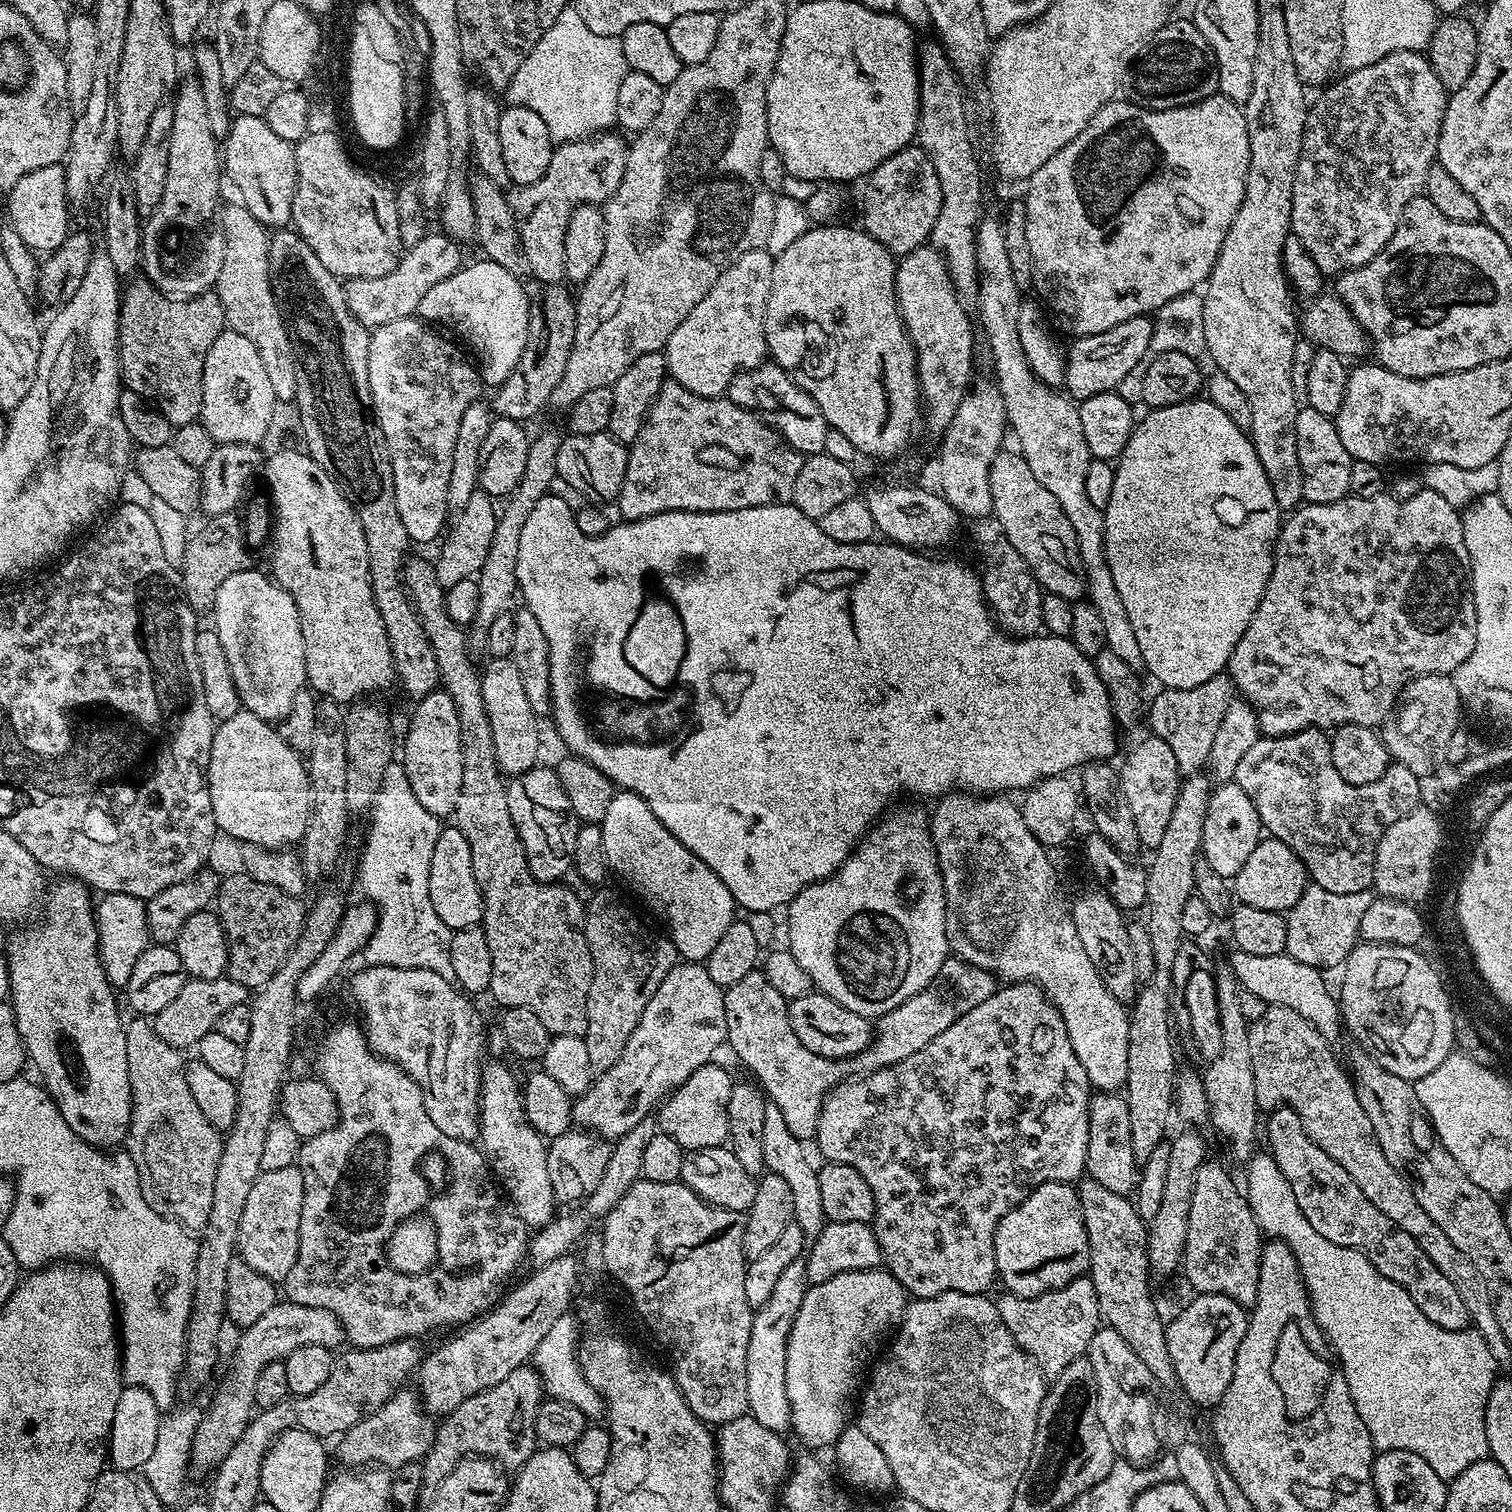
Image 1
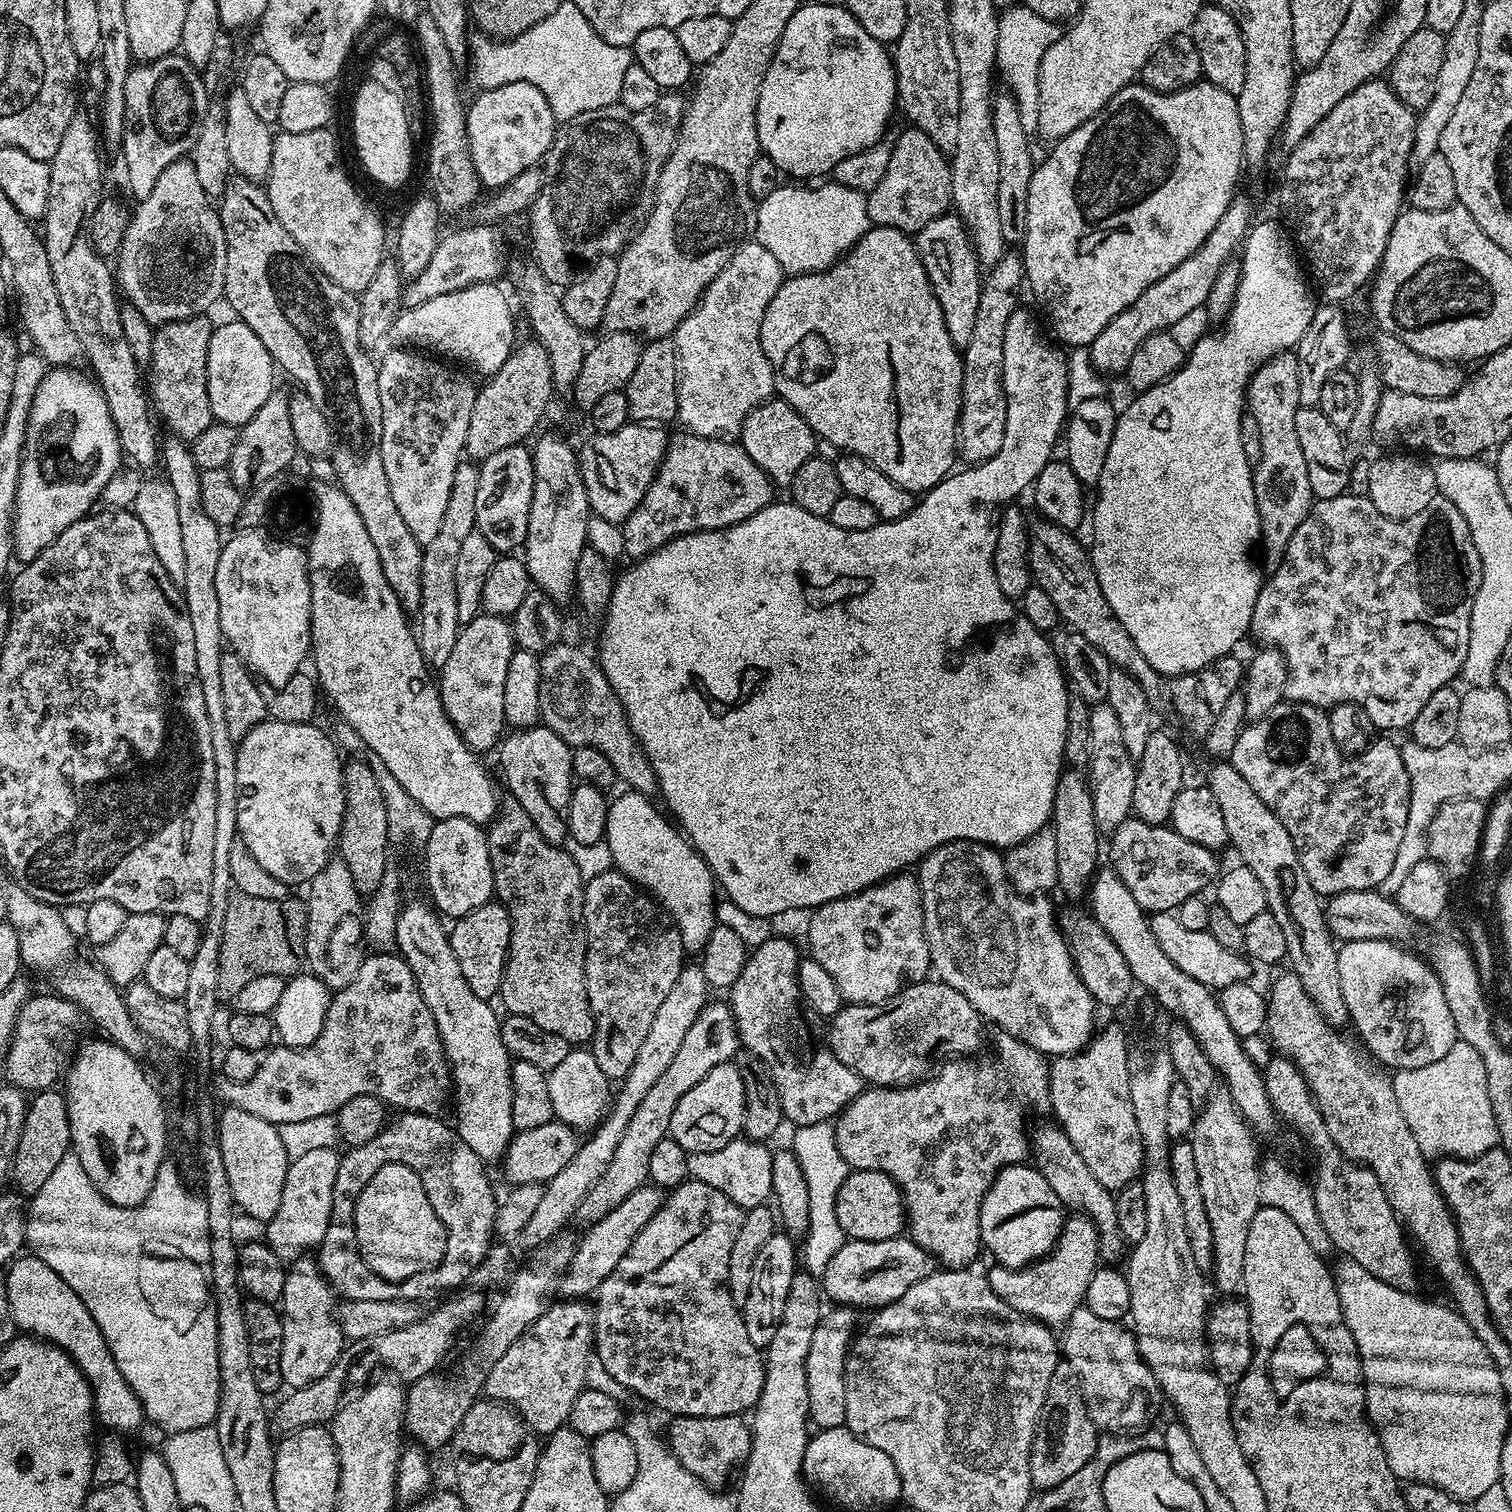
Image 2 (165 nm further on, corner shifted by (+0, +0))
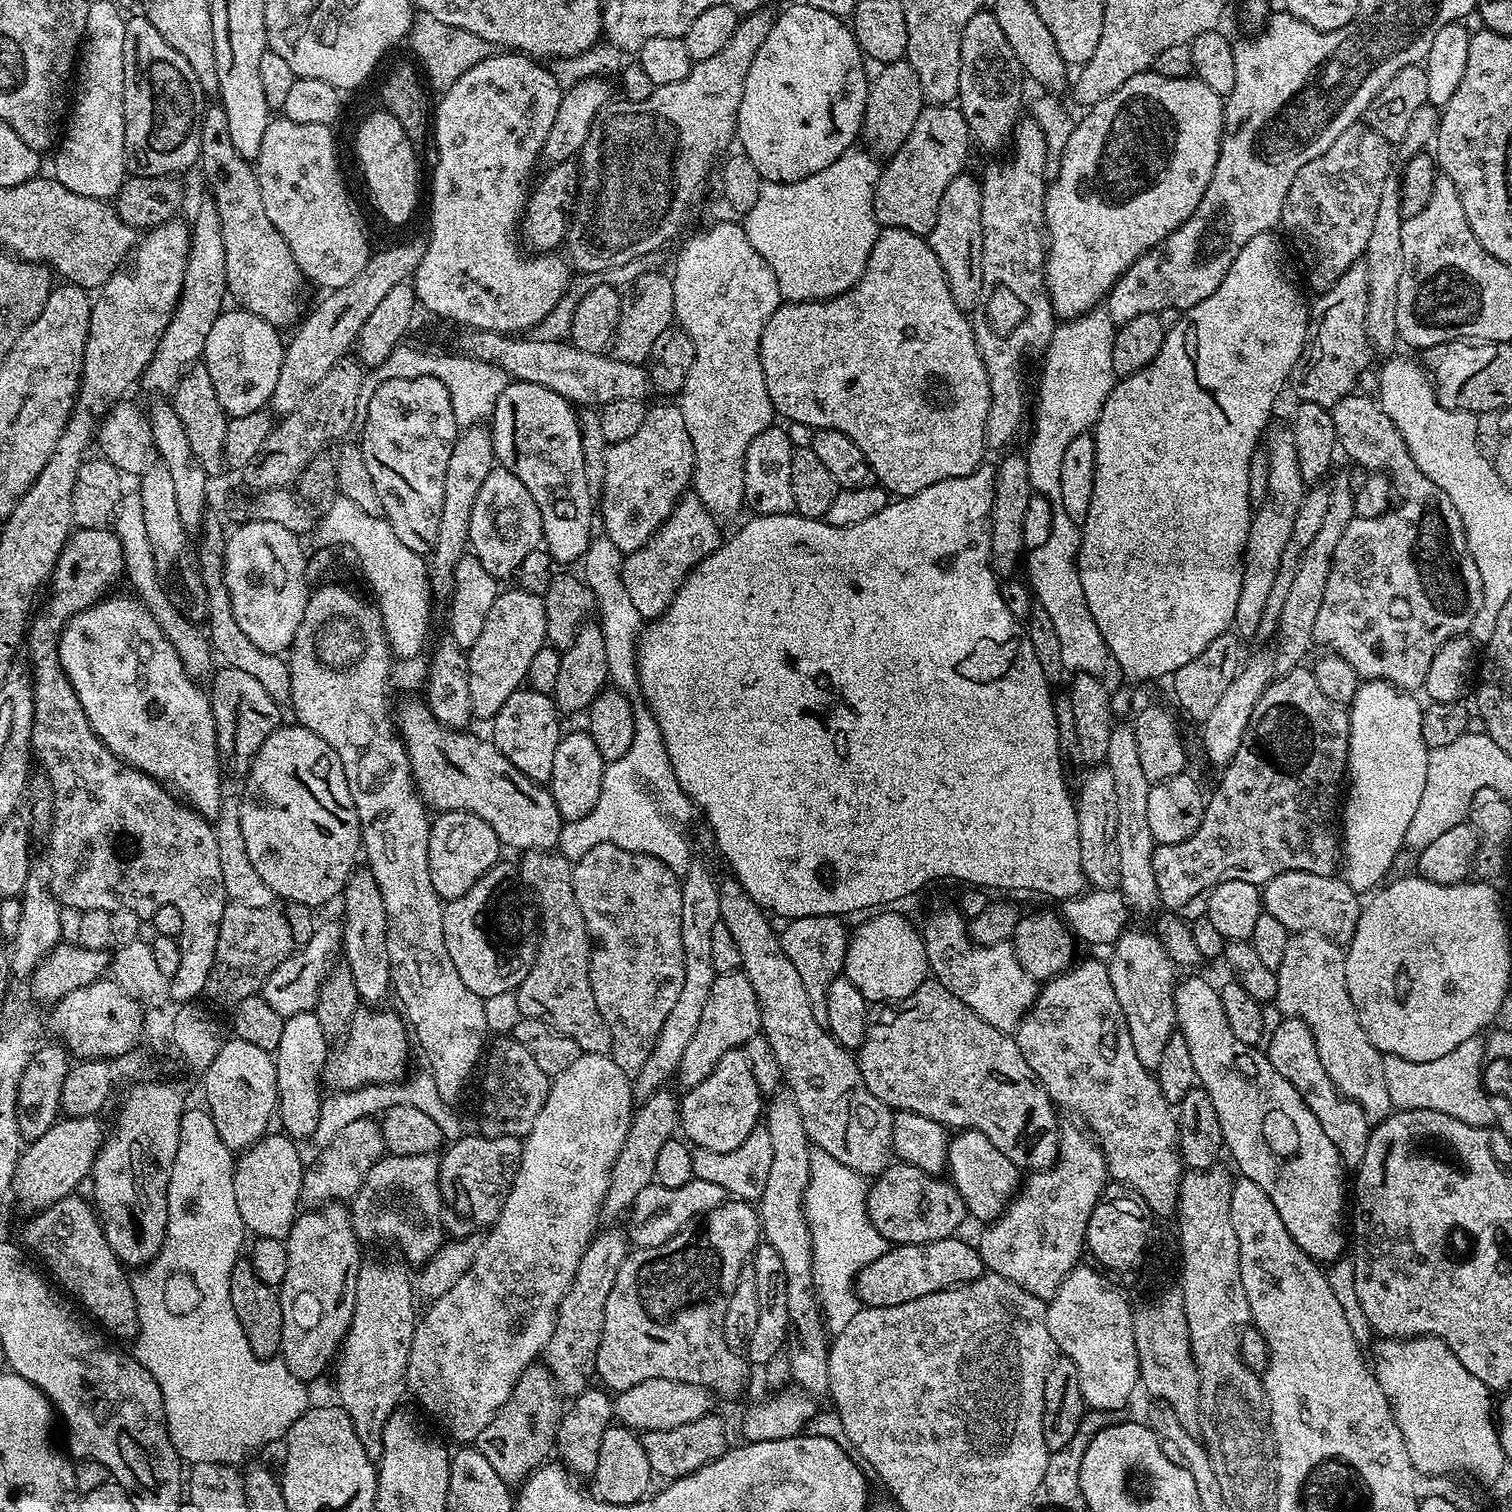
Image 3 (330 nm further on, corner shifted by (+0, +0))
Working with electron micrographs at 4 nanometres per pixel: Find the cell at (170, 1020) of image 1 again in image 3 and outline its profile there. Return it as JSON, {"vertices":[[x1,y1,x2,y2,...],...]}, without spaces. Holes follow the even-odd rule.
{"vertices":[[339,923,324,924,321,928,319,925,313,931,310,942,306,942,306,946,302,946,302,950,298,950,290,958,286,958,286,962,279,964,270,974,270,978,266,978,262,989,264,1000,270,1002,271,1008,278,1010,278,1014,285,1018,294,1014,313,1011,318,1002,320,988,334,967,332,959,338,956,341,948,341,925]]}

